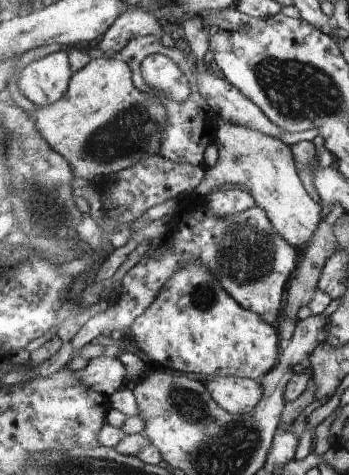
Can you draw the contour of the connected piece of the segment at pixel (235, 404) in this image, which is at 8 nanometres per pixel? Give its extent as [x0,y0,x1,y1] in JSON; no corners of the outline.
[206,377,265,415]

